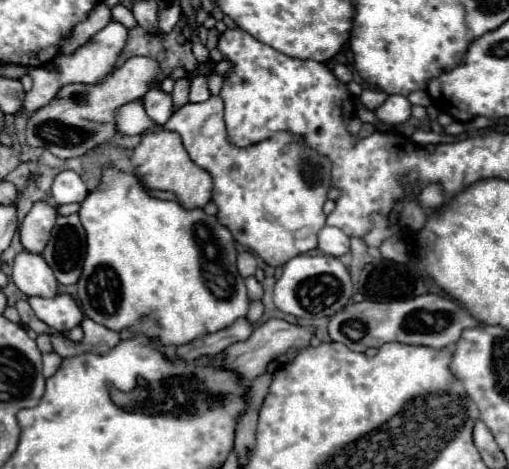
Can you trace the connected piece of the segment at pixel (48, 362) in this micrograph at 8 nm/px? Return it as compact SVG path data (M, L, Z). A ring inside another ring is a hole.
M55 351L53 353L45 353L43 355L43 375L45 377L51 377L57 371L59 363L61 363L61 357Z

